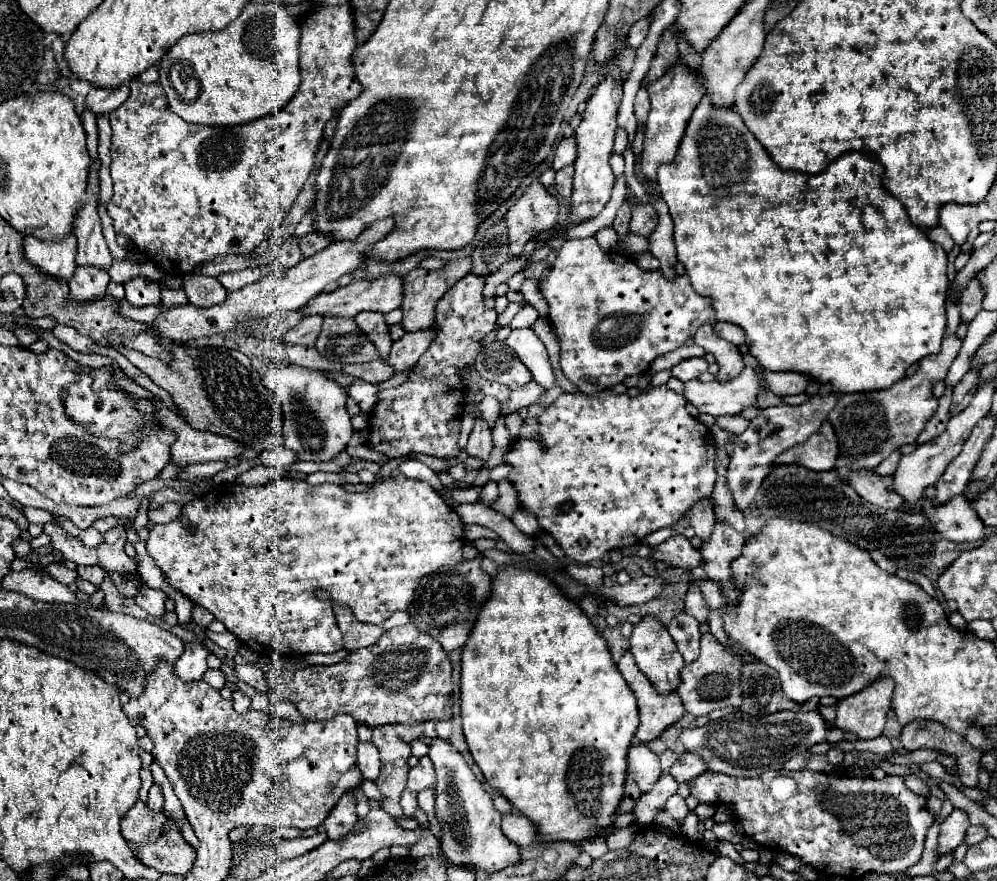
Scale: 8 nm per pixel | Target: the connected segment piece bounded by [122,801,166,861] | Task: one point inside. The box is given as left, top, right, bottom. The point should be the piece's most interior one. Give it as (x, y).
(141, 826)

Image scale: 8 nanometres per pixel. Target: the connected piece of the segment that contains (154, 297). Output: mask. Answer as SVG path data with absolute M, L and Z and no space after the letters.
M130 279L124 283L126 289L126 301L134 307L146 307L160 303L160 287L156 281L150 279Z

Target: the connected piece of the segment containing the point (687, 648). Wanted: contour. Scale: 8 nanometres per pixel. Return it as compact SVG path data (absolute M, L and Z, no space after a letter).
M678 613L670 625L666 627L670 637L674 639L680 655L684 657L686 663L692 663L698 655L700 655L700 623L698 619L686 615L686 613Z

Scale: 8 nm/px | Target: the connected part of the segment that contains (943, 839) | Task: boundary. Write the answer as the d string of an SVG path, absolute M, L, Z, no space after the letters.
M954 809L952 815L946 817L946 821L940 825L938 845L936 845L936 851L940 857L952 853L964 841L964 833L966 833L968 825L970 825L970 821L960 809Z

